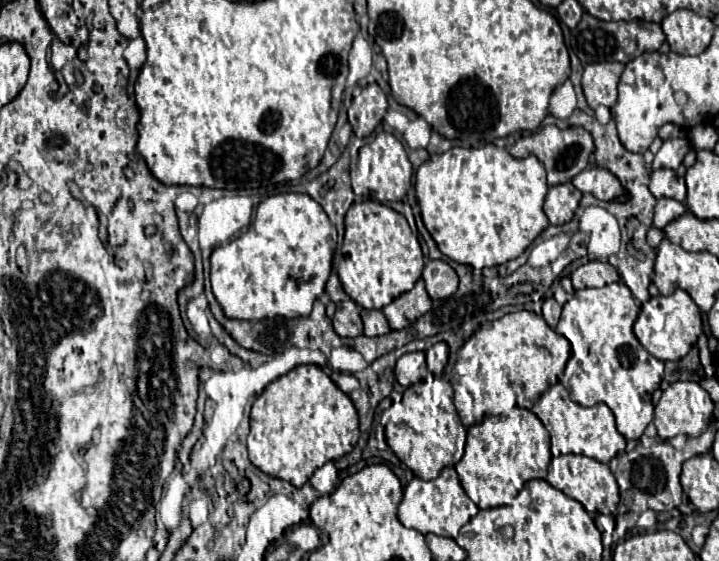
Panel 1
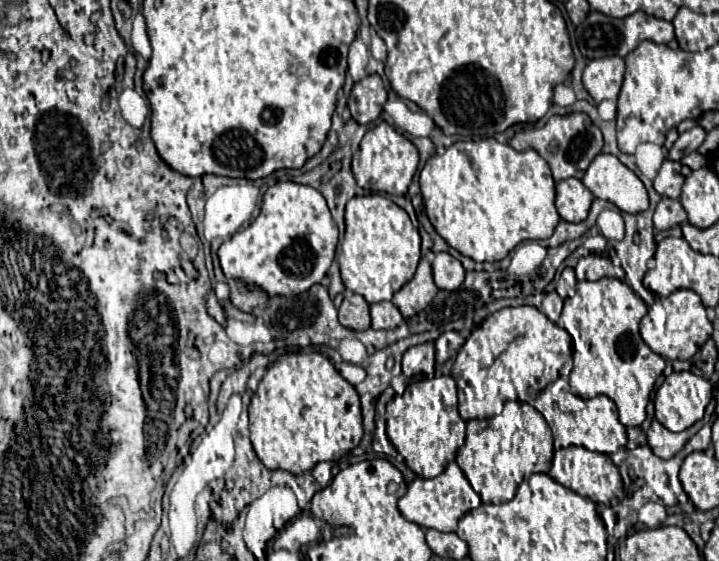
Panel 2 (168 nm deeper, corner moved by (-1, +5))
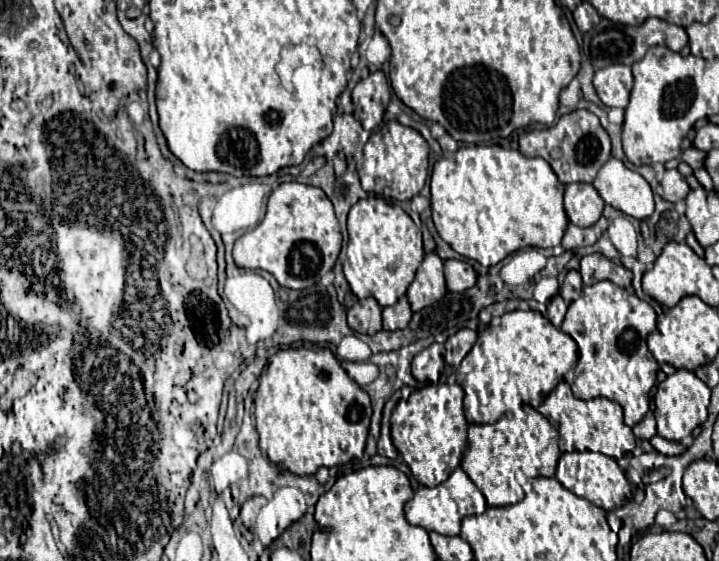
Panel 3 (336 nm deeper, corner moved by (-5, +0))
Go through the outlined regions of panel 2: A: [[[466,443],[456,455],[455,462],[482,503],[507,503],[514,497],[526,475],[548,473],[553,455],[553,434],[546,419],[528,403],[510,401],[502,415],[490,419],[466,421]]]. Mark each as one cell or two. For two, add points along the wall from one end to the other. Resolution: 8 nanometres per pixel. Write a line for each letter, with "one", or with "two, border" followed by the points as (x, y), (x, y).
A: one

